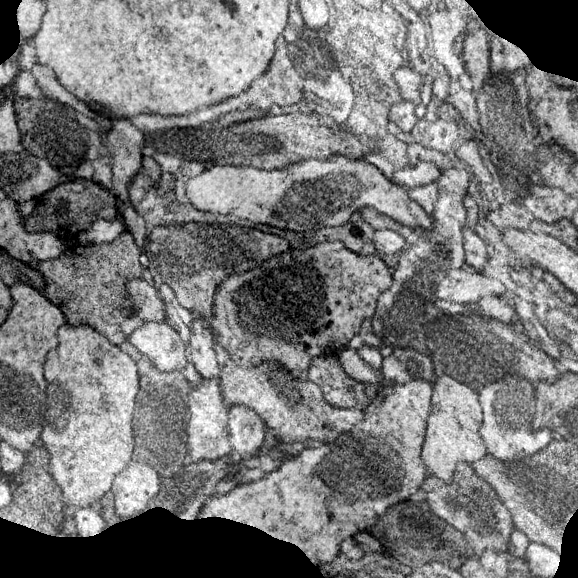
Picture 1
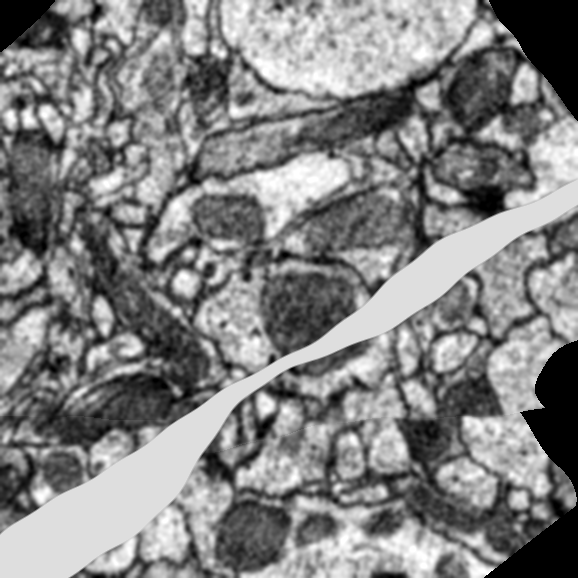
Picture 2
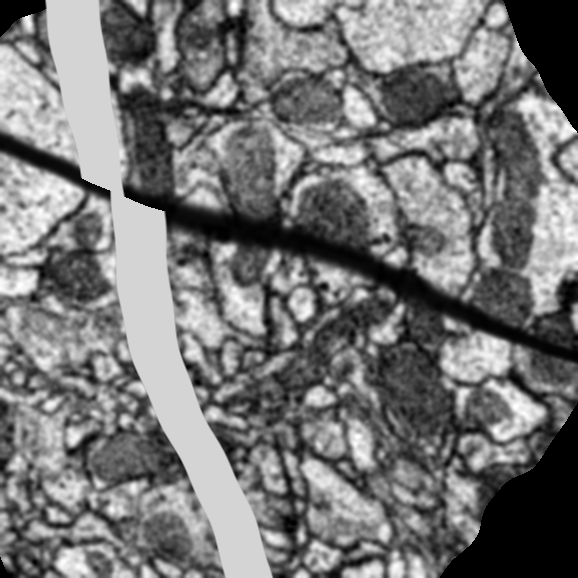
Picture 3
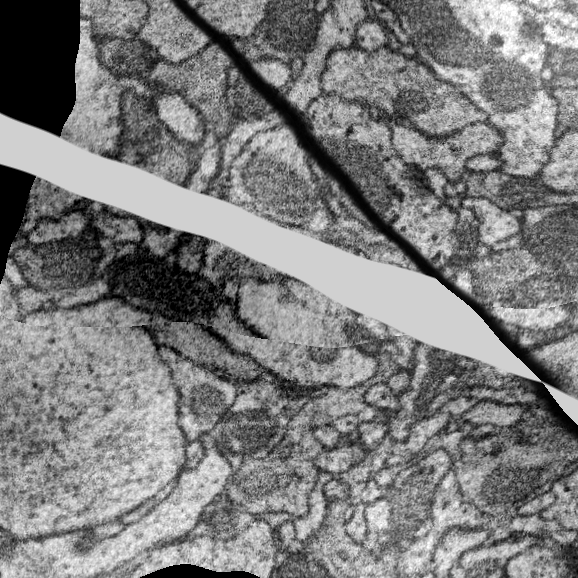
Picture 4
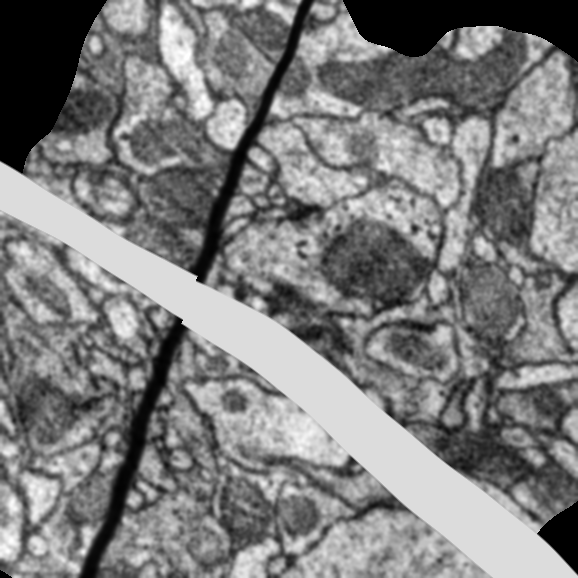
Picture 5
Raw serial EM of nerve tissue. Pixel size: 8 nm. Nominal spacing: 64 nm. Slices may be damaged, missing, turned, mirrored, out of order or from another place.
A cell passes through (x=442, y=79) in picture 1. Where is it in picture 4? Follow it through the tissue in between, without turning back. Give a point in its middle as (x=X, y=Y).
(x=371, y=434)

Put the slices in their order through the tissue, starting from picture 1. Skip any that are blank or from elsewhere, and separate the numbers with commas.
1, 2, 3, 4, 5

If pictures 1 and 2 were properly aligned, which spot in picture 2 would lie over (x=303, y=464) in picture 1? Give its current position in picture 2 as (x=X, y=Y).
(x=304, y=507)

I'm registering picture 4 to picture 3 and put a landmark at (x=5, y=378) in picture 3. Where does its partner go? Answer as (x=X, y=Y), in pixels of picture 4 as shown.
(x=281, y=541)

